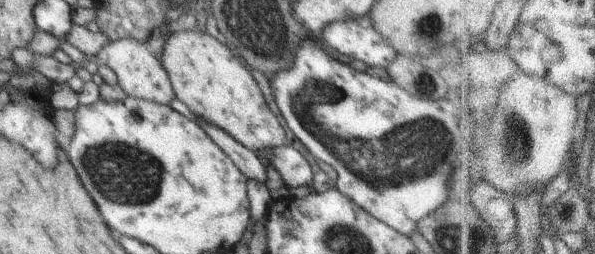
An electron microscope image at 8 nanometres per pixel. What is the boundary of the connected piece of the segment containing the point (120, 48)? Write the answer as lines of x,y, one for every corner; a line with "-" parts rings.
124,37
118,40
108,40
101,51
95,56
86,56
87,61
93,61
96,65
109,66
117,75
118,84
123,88
127,96
169,105
175,99
170,77
162,66
162,62
151,54
145,44
139,40

